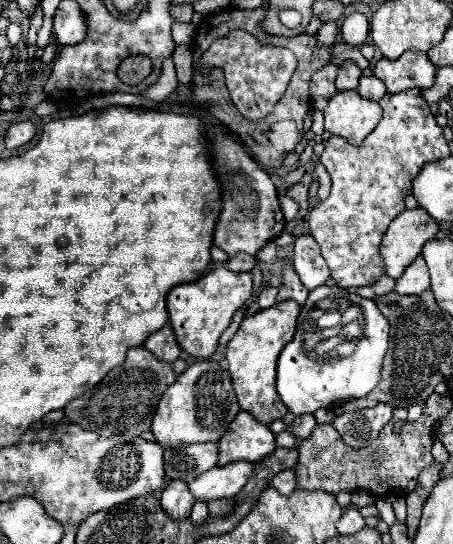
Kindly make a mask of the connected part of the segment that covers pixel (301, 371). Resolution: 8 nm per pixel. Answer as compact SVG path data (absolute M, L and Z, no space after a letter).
M318 286L316 290L320 292L318 302L312 308L306 308L306 304L302 306L302 310L308 310L308 318L298 318L298 328L296 328L298 332L294 334L294 340L284 346L284 350L280 352L280 358L278 358L276 390L278 390L280 400L286 404L286 408L294 416L316 412L318 408L328 408L334 402L348 400L348 398L360 398L360 396L372 392L380 380L382 358L388 348L388 330L390 330L388 320L380 314L380 310L376 308L376 304L372 300L362 298L362 300L356 300L356 304L360 304L360 310L364 310L364 338L360 338L356 342L354 354L346 356L346 358L334 356L330 352L316 354L316 346L312 346L304 338L314 330L310 312L314 308L318 308L318 304L322 300L326 300L326 286Z

